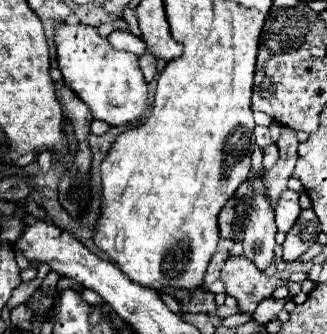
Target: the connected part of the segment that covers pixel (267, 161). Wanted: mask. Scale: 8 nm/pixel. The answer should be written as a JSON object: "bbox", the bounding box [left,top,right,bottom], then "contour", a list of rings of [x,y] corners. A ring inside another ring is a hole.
{"bbox":[263,122,281,170],"contour":[[[273,122],[269,126],[269,130],[272,130],[270,132],[272,143],[271,146],[267,146],[267,148],[263,150],[263,168],[265,168],[265,170],[269,170],[269,168],[277,162],[277,156],[279,156],[279,150],[277,150],[277,139],[280,134],[281,127],[277,123]]]}

